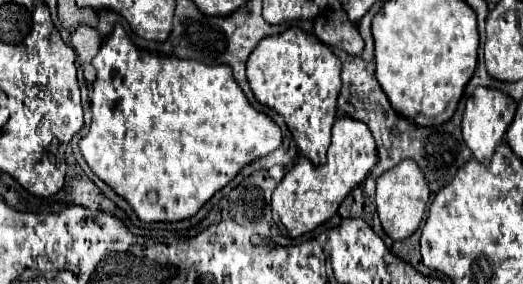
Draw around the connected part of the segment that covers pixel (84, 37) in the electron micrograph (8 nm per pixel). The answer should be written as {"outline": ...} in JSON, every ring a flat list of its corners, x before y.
{"outline":[[79,26,73,34,71,34,71,46,79,56,79,64,83,68,85,80,89,84,95,82,95,68,93,68,93,58,101,48,101,36,95,28,89,26]]}

